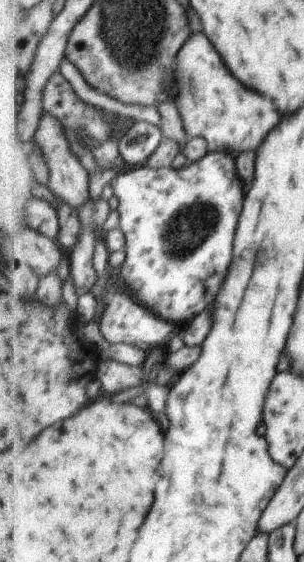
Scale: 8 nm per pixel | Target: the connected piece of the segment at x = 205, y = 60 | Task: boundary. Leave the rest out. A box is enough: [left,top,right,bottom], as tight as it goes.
[177,35,282,155]

